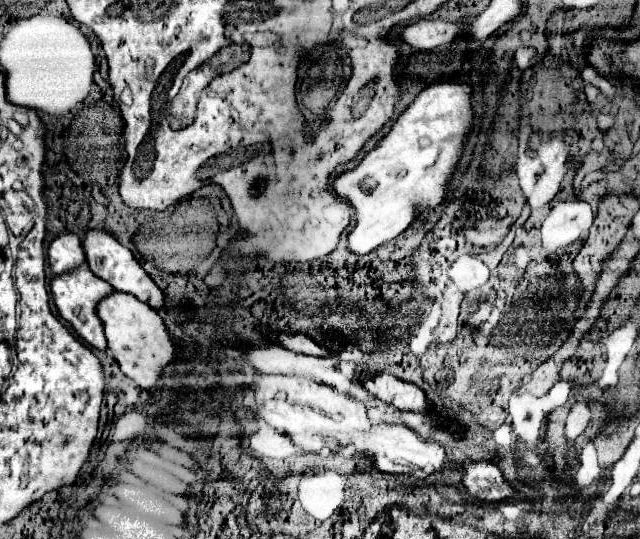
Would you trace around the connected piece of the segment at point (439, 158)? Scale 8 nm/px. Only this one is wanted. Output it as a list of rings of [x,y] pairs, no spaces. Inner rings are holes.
[[[459,82],[431,84],[391,124],[389,132],[353,168],[331,184],[335,194],[355,210],[357,224],[347,234],[347,250],[365,256],[403,232],[421,210],[443,200],[449,176],[461,154],[463,136],[471,128],[471,88]]]

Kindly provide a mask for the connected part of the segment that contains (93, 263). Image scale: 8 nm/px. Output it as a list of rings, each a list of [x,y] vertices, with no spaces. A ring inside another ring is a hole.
[[[89,230],[85,240],[83,240],[83,248],[85,248],[85,256],[87,256],[87,266],[89,270],[103,278],[105,282],[109,282],[115,290],[119,292],[127,292],[133,294],[135,298],[139,298],[141,302],[149,304],[153,310],[163,310],[167,304],[167,296],[161,292],[161,288],[153,282],[153,278],[141,268],[141,264],[135,260],[135,256],[121,246],[109,232],[103,230]]]

